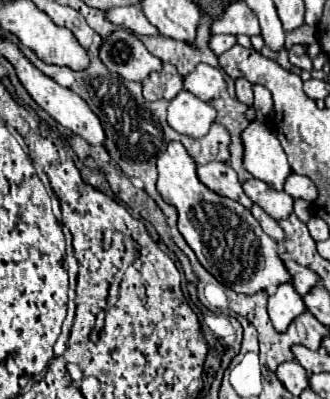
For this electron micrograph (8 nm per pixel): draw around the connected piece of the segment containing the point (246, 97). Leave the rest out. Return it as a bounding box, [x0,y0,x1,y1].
[235,78,253,104]

